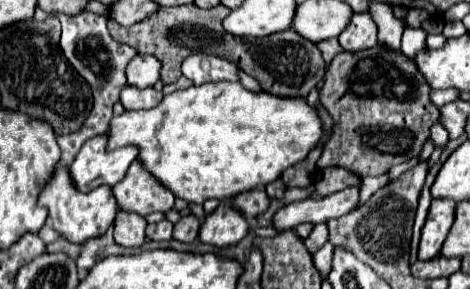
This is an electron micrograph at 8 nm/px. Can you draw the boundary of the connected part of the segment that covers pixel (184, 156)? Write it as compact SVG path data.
M210 82L202 86L190 86L176 90L162 98L152 110L124 112L114 116L106 132L108 148L136 146L138 158L146 172L150 172L162 186L172 190L176 198L188 204L204 204L208 198L224 200L238 192L266 186L280 178L280 174L292 164L304 160L322 136L322 122L316 108L310 108L306 100L282 100L268 92L248 92L240 82Z

